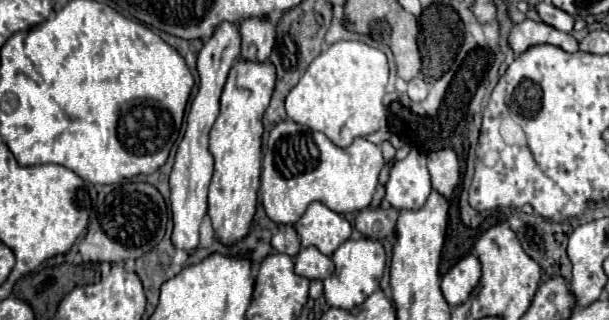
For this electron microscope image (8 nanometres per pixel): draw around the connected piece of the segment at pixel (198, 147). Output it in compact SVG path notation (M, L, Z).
M221 22L215 26L215 32L209 40L203 42L203 48L197 54L197 70L199 70L199 90L191 102L191 110L187 116L187 130L177 148L175 164L169 176L171 184L171 212L173 212L173 244L181 250L193 252L199 246L199 226L207 212L207 190L213 174L213 156L209 152L209 132L219 114L219 98L223 84L227 80L229 68L241 54L241 34L239 26L233 22Z

